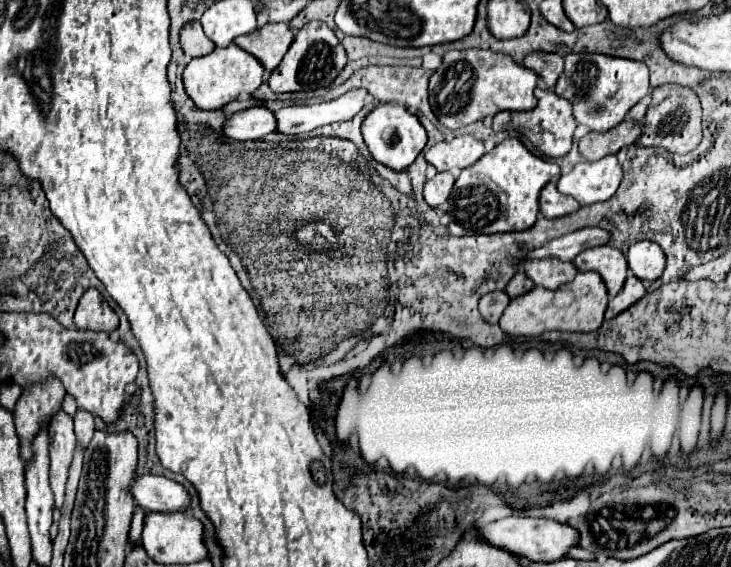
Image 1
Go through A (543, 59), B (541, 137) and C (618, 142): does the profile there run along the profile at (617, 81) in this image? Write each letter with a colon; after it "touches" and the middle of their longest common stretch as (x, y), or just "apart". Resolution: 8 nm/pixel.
A: touches (561, 74)
B: touches (570, 102)
C: touches (608, 129)

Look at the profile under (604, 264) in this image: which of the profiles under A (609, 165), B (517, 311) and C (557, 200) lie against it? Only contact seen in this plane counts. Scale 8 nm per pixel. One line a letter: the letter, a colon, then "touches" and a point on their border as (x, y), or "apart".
A: apart
B: touches (601, 279)
C: apart

